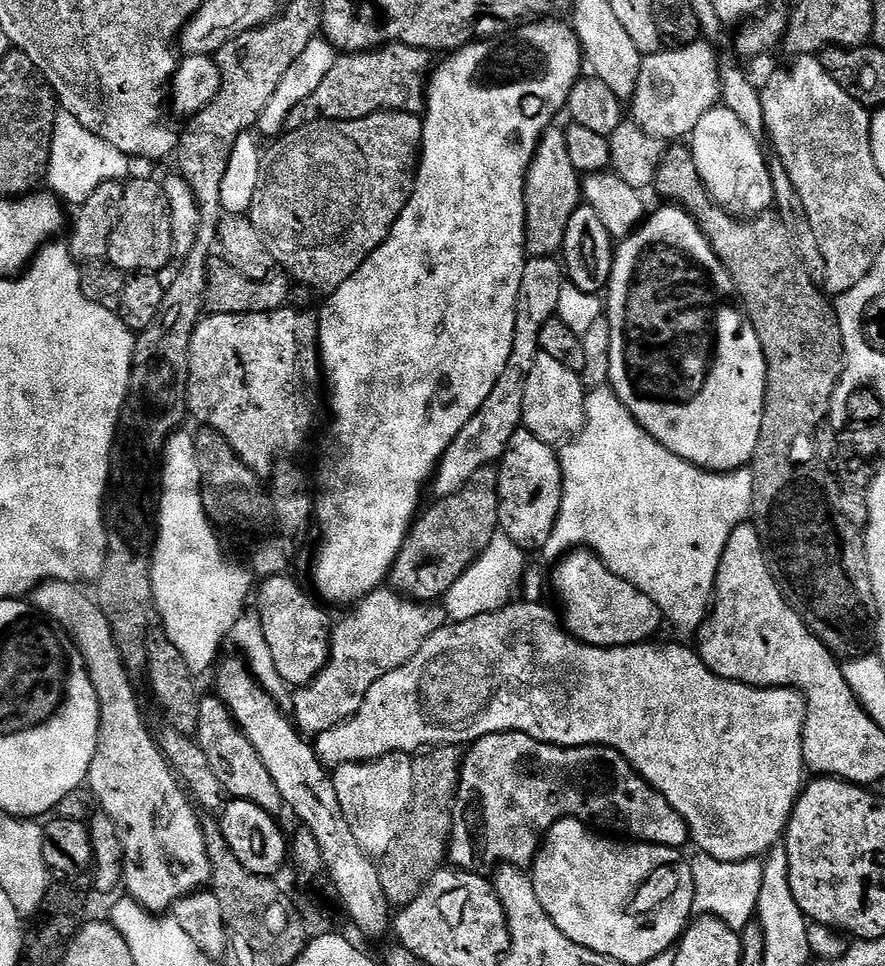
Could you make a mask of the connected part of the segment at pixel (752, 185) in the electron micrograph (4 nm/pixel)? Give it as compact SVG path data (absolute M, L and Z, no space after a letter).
M717 106L702 114L702 122L698 122L692 131L690 147L694 166L698 166L698 174L713 202L725 208L731 216L763 216L773 207L774 186L768 160L760 149L761 141L754 139L732 110Z

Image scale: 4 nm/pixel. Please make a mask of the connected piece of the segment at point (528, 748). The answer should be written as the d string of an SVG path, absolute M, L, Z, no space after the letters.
M495 732L489 736L484 736L467 749L466 755L463 757L460 765L460 785L452 802L452 839L448 841L447 859L451 861L457 869L477 874L483 873L485 871L483 868L492 870L497 866L527 869L532 861L536 859L536 853L540 850L544 833L551 830L560 820L569 818L583 820L585 824L595 826L600 830L613 828L613 830L616 831L613 833L616 834L629 832L629 834L632 835L629 837L631 837L633 841L643 842L645 844L661 844L667 848L680 850L685 847L683 845L684 843L686 845L689 843L688 823L681 818L678 810L674 810L674 806L670 806L670 802L666 802L663 794L658 790L654 790L654 786L647 784L645 780L637 774L634 766L630 766L630 762L626 762L626 758L622 754L618 754L618 750L596 748L592 744L585 748L557 748L552 746L547 749L548 756L552 759L552 768L544 768L544 752L546 752L546 745L544 745L541 740L535 740L521 732Z

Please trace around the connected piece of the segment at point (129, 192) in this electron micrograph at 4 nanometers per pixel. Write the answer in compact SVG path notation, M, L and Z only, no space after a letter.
M156 180L127 181L124 189L124 213L110 236L107 263L120 268L126 274L138 272L163 273L163 268L174 260L174 230L170 220L170 206L164 193L164 185Z

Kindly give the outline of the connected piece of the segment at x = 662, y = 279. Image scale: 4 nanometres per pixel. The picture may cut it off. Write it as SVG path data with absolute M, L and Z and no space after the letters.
M660 206L656 213L649 215L636 231L623 237L615 245L612 258L612 273L606 289L606 315L610 322L610 387L618 399L630 410L630 414L670 454L678 454L686 462L696 468L704 468L708 472L734 472L738 468L747 468L754 458L754 450L758 446L758 438L762 434L762 414L764 399L768 385L766 358L762 350L762 342L758 342L758 334L754 334L754 326L738 307L734 299L734 289L730 274L718 258L718 254L710 246L706 234L694 222L690 213L675 206Z

